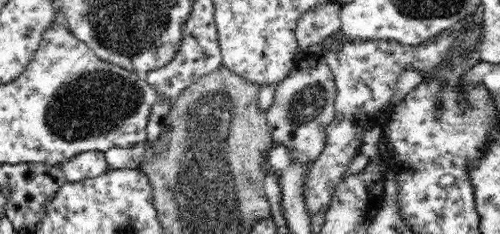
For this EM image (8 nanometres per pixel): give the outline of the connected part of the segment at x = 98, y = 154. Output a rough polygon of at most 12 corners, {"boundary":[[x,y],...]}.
{"boundary":[[104,151],[77,154],[61,164],[68,182],[107,171]]}

